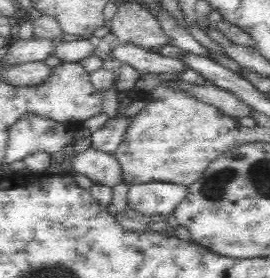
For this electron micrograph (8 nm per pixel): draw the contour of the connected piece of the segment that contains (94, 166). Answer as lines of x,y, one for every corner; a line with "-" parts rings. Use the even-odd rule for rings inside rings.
92,145
79,152
73,151
70,164
72,175
85,175
97,184
111,188
124,181
117,158
113,154
95,149

